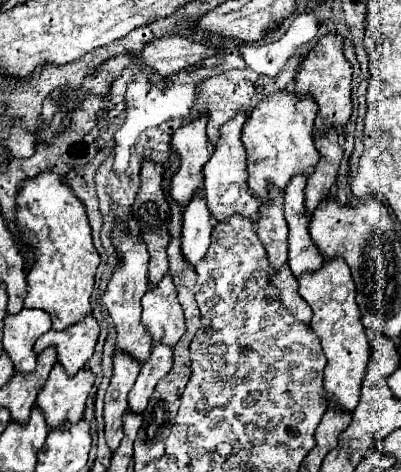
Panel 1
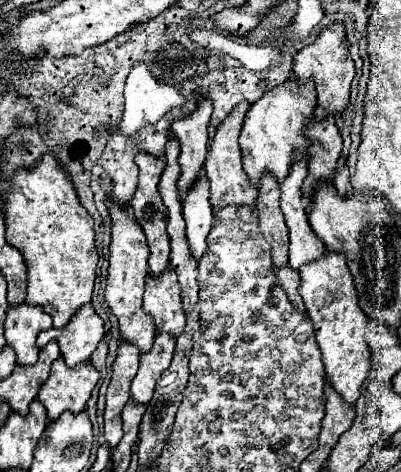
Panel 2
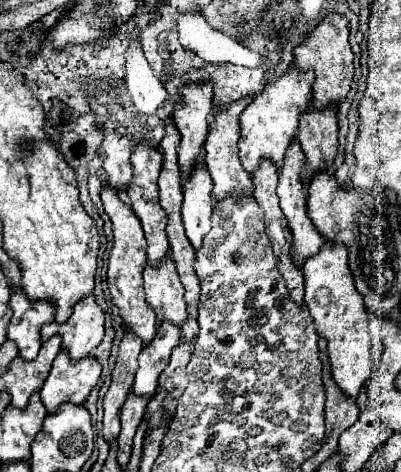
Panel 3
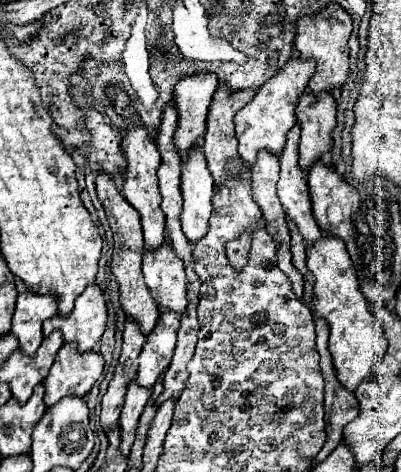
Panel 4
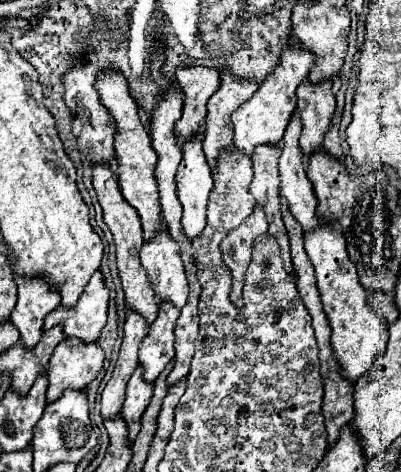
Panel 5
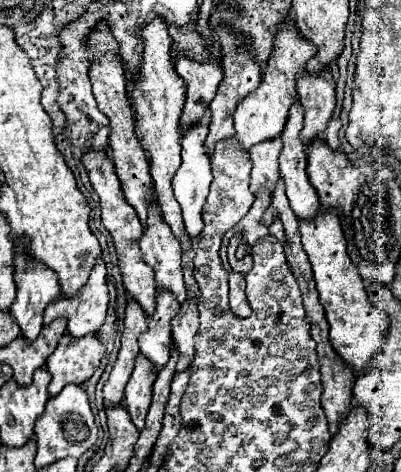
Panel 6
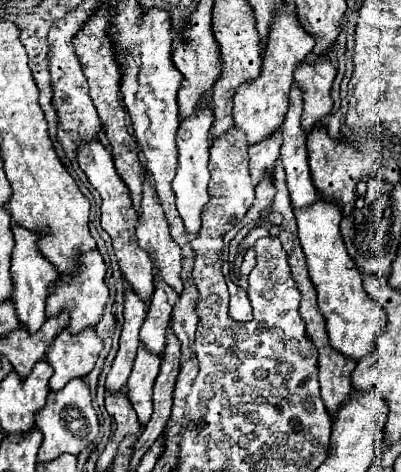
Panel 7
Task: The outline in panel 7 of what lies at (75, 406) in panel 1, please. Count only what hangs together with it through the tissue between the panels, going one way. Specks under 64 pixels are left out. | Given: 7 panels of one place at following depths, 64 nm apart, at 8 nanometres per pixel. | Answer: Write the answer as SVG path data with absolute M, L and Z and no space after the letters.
M88 328L88 332L82 332L80 336L72 336L68 330L60 332L46 356L46 360L54 368L50 390L62 390L72 378L86 378L94 368L102 348L104 342L92 328Z

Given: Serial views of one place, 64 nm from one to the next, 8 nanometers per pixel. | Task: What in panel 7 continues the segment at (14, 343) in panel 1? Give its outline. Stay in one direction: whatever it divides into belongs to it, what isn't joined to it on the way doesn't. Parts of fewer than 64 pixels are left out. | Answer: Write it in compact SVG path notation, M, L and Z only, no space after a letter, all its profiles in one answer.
M12 224L12 232L14 232L14 250L12 250L12 280L14 280L14 294L12 294L12 304L16 308L16 316L20 320L20 324L30 332L36 334L40 330L40 326L46 320L44 314L44 306L46 306L46 298L50 294L50 288L56 284L58 280L58 272L52 264L48 264L48 260L40 254L40 250L36 248L36 240L38 236L34 232L28 232L26 228L20 228L16 224Z

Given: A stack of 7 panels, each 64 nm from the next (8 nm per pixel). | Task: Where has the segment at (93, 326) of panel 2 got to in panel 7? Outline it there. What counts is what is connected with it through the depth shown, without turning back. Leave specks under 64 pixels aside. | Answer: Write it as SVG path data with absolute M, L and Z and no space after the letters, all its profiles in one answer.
M98 250L86 252L82 256L82 266L80 272L76 274L76 278L70 284L64 284L62 280L58 280L56 284L56 292L52 292L52 296L48 296L48 304L46 304L46 316L58 316L60 312L68 312L70 314L70 334L80 334L86 328L94 328L100 320L102 320L102 312L104 306L108 302L108 286L104 282L106 276L106 264L104 258L100 256Z

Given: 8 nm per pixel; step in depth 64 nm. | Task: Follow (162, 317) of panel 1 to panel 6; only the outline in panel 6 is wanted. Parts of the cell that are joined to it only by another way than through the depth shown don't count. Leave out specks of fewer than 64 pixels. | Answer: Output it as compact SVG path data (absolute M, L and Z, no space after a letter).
M158 204L150 206L148 226L140 238L144 262L154 270L156 286L168 290L182 304L186 300L186 284L182 278L180 242L172 236L168 224L160 218Z

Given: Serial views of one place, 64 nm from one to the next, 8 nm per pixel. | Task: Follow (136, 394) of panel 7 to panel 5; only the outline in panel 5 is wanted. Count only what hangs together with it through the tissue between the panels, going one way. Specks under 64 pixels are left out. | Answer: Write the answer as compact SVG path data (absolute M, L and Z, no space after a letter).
M138 366L138 370L128 380L126 402L120 412L120 416L124 418L124 422L128 426L128 442L132 442L136 438L136 434L140 432L140 416L144 414L144 408L148 406L152 392L154 392L154 386L144 384L144 380L140 376L140 366Z

